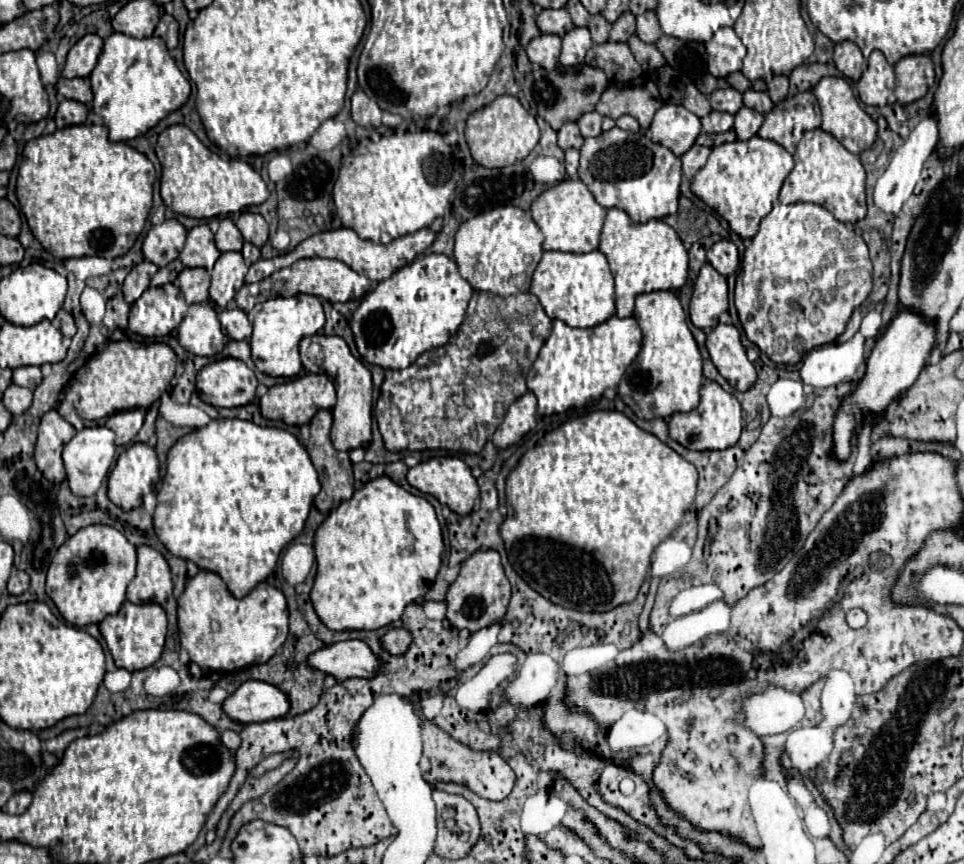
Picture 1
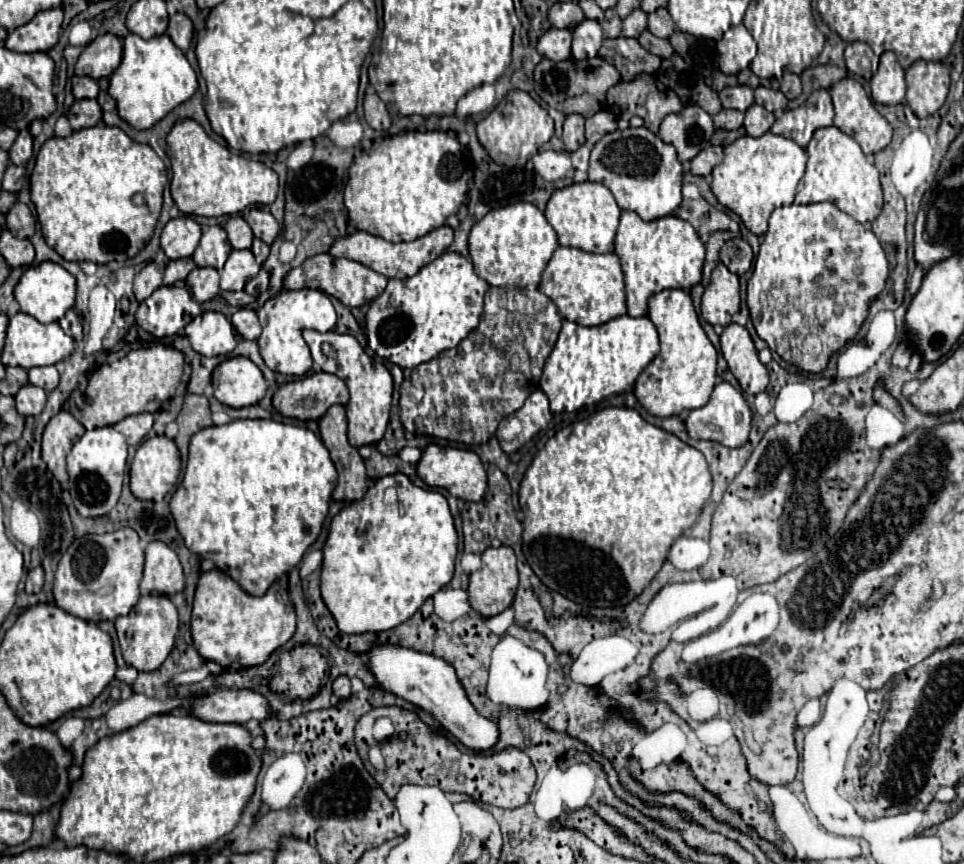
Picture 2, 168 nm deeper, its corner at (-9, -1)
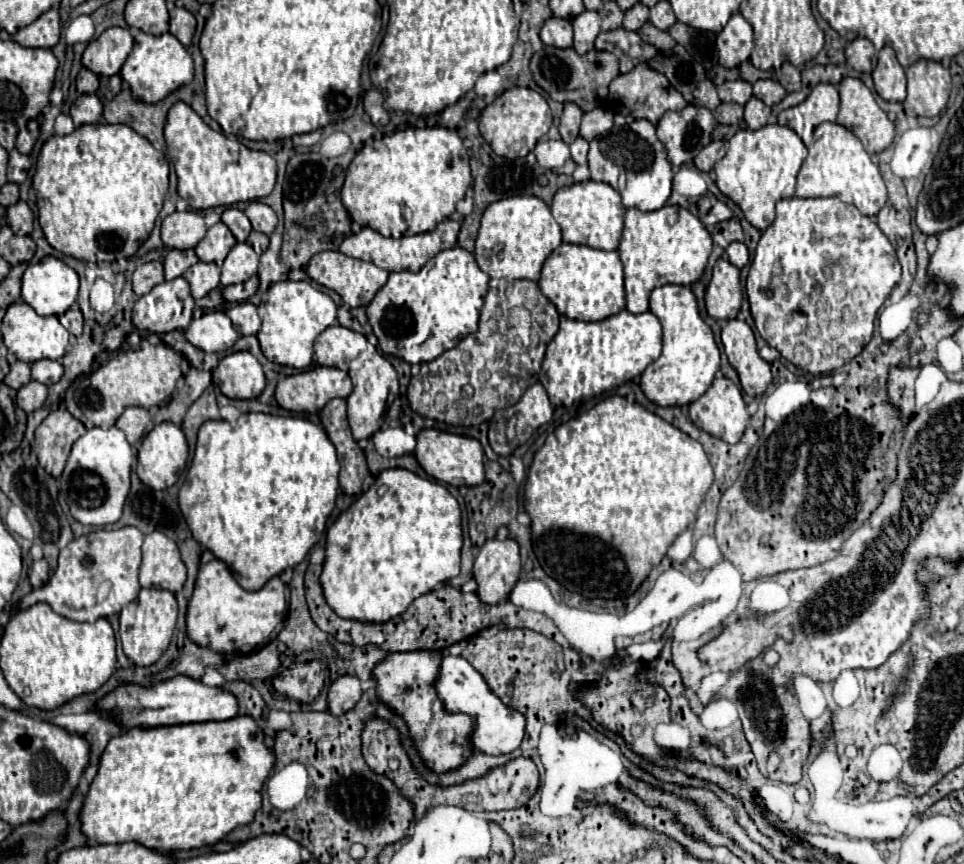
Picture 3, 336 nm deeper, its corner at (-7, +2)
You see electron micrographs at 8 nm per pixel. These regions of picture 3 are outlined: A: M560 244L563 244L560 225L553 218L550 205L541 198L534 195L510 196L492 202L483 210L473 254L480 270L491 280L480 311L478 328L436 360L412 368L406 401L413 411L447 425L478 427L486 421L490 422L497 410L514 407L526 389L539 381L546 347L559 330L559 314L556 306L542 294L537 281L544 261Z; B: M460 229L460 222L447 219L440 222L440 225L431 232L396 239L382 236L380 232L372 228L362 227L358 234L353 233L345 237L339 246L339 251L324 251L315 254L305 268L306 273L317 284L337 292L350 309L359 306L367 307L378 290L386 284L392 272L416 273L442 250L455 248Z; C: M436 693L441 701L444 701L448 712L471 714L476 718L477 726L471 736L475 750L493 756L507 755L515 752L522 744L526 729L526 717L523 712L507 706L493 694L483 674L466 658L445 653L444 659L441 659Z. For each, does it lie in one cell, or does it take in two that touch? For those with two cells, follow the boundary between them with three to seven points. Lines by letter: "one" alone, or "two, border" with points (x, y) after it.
A: two, border (491, 279), (494, 277), (525, 278), (536, 281)
B: two, border (338, 251), (357, 259), (371, 261), (391, 272)
C: one

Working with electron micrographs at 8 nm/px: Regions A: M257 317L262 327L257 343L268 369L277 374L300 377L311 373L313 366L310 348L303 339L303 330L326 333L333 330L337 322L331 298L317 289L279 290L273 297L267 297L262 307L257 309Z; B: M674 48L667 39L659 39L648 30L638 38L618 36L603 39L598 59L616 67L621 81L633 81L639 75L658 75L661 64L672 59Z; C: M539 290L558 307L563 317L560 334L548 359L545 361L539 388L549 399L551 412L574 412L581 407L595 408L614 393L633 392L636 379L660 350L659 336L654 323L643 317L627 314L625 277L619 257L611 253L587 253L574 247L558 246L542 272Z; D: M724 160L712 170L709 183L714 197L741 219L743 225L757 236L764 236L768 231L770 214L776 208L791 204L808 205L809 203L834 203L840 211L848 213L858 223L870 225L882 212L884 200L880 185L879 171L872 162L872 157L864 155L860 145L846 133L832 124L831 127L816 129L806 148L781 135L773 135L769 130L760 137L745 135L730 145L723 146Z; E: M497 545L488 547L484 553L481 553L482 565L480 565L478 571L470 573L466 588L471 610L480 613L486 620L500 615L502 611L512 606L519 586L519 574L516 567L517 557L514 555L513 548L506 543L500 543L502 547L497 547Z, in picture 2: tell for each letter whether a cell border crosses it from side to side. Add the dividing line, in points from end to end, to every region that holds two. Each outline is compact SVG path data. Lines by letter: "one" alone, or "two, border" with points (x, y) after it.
A: one
B: two, border (637, 38), (637, 42), (645, 50), (664, 60)
C: two, border (626, 314), (621, 314), (606, 322), (591, 326), (563, 319)
D: two, border (805, 148), (806, 161), (804, 171), (796, 186), (793, 203)
E: one

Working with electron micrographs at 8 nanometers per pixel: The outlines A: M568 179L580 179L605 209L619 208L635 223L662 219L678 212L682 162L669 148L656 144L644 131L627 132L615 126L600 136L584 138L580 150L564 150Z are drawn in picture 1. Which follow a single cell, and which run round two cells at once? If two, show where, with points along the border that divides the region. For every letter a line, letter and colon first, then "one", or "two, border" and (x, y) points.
A: two, border (580, 150), (577, 169), (578, 178)

